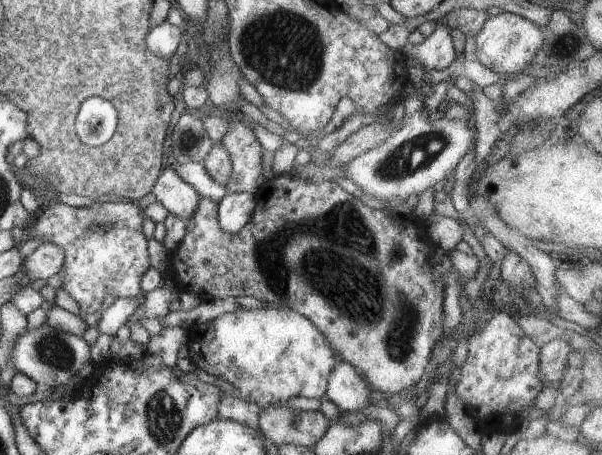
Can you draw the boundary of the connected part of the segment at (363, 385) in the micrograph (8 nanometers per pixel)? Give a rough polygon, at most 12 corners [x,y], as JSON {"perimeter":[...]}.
{"perimeter":[[337,362],[325,399],[341,412],[370,410],[380,398],[352,363]]}

